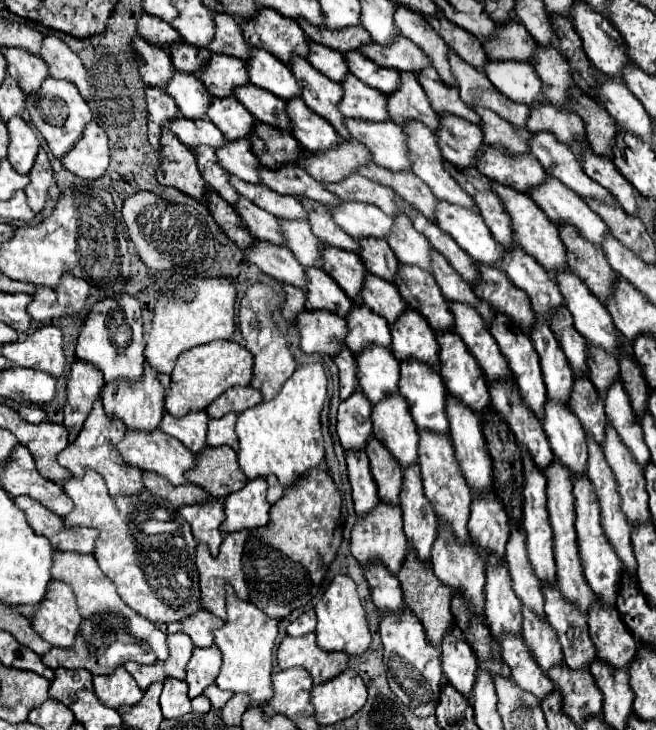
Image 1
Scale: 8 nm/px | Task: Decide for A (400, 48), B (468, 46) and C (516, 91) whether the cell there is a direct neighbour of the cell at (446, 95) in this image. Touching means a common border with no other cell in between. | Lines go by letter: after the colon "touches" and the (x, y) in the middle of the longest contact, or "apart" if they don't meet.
A: touches (422, 68)
B: apart
C: apart

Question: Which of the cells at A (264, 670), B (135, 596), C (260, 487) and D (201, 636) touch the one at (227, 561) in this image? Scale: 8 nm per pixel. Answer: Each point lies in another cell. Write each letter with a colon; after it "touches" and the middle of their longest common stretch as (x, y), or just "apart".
A: touches (235, 594)
B: touches (197, 574)
C: touches (238, 530)
D: touches (212, 613)

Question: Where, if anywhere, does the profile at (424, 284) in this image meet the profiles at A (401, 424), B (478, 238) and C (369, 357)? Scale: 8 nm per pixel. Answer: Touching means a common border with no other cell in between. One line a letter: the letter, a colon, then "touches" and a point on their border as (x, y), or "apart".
A: apart
B: apart
C: apart

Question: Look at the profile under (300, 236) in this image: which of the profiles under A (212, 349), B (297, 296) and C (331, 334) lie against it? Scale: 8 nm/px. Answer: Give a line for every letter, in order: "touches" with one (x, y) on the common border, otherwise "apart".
A: apart
B: apart
C: apart

